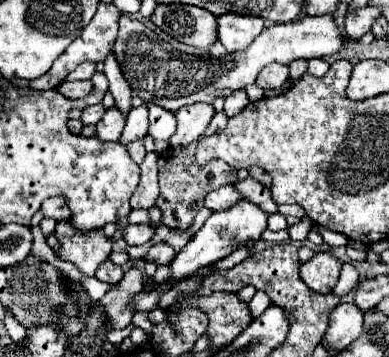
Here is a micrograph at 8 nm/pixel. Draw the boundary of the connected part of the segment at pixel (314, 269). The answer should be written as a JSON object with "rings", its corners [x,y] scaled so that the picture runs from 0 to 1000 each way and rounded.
{"rings":[[[815,706],[794,734],[774,739],[774,784],[815,824],[846,824],[877,768],[882,734],[851,706]]]}

